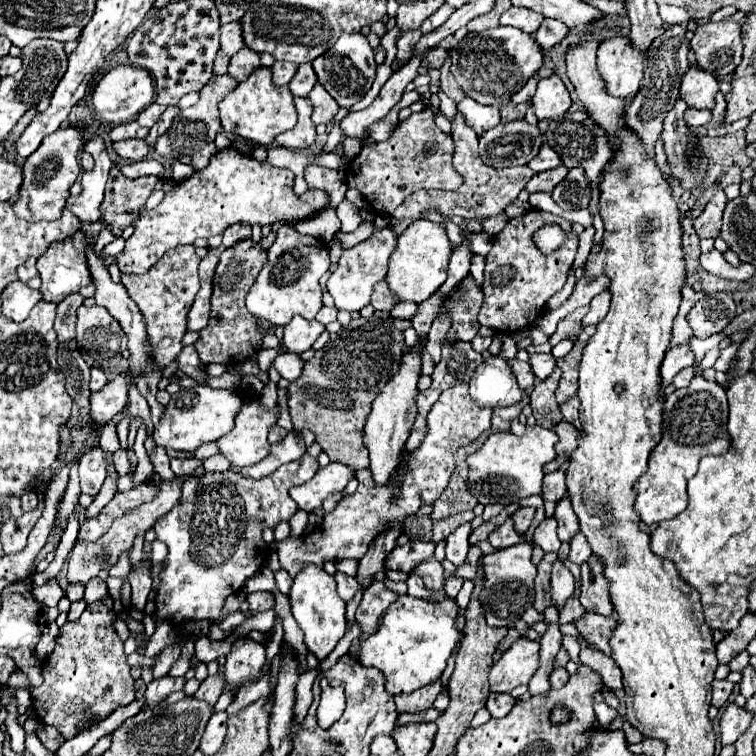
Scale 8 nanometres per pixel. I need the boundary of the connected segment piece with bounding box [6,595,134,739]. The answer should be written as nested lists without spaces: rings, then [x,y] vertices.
[[[110,595],[90,603],[78,621],[68,621],[60,627],[56,649],[42,663],[44,683],[40,687],[32,689],[28,677],[18,669],[6,683],[10,689],[28,689],[38,719],[56,727],[64,739],[76,737],[82,729],[106,719],[118,707],[134,701],[134,679],[130,675],[122,641],[114,629],[114,619],[114,601]]]

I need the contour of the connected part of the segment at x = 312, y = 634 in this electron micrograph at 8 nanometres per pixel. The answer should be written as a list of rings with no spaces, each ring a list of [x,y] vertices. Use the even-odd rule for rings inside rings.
[[[316,565],[304,567],[292,585],[290,591],[290,605],[292,605],[292,615],[300,629],[304,631],[304,645],[310,653],[316,655],[318,661],[326,659],[336,643],[344,637],[346,633],[346,603],[340,601],[336,593],[336,581],[330,577],[324,569],[318,569]]]

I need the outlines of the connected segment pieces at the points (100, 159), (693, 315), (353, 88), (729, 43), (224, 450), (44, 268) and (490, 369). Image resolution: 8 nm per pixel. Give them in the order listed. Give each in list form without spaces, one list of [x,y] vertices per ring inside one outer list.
[[[92,137],[84,151],[88,151],[96,165],[92,171],[84,171],[80,177],[82,193],[78,197],[70,197],[66,203],[66,209],[70,209],[82,223],[96,223],[100,221],[100,203],[104,195],[104,185],[108,171],[112,167],[112,161],[104,149],[104,141],[100,137]]]
[[[726,291],[706,293],[686,315],[694,337],[698,339],[706,339],[714,333],[720,333],[734,317],[734,301],[732,295]]]
[[[360,33],[342,35],[332,49],[312,61],[312,69],[318,77],[318,83],[336,99],[340,107],[350,109],[356,101],[360,101],[372,87],[376,77],[376,63],[374,63],[374,49],[370,47],[368,39]]]
[[[710,21],[696,27],[690,41],[696,63],[712,73],[716,79],[728,79],[742,61],[740,23],[736,21]]]
[[[240,391],[242,395],[242,407],[240,407],[240,413],[236,413],[236,421],[234,421],[234,429],[230,433],[226,433],[224,437],[220,437],[216,441],[220,453],[232,463],[232,465],[238,465],[238,467],[246,467],[246,465],[254,465],[258,461],[262,461],[268,453],[270,453],[270,443],[268,443],[268,429],[272,425],[276,425],[276,417],[278,417],[278,405],[270,411],[262,409],[262,403],[260,403],[260,397],[258,395],[252,395],[248,391]]]
[[[78,231],[72,237],[50,245],[50,249],[38,259],[36,269],[42,279],[40,293],[52,303],[60,303],[70,293],[90,285],[92,277],[84,253],[84,233]]]
[[[490,355],[470,379],[470,397],[482,407],[508,407],[524,401],[526,391],[516,385],[508,363]]]

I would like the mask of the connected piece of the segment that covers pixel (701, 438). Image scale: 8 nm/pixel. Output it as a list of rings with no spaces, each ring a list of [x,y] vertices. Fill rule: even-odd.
[[[696,375],[692,383],[684,389],[674,391],[664,399],[664,433],[656,449],[652,449],[648,457],[648,471],[638,481],[638,497],[636,497],[636,511],[644,523],[660,523],[666,519],[674,519],[688,507],[686,483],[698,471],[698,461],[704,455],[722,455],[730,447],[728,435],[728,401],[726,391],[718,383],[706,381],[702,375]]]

